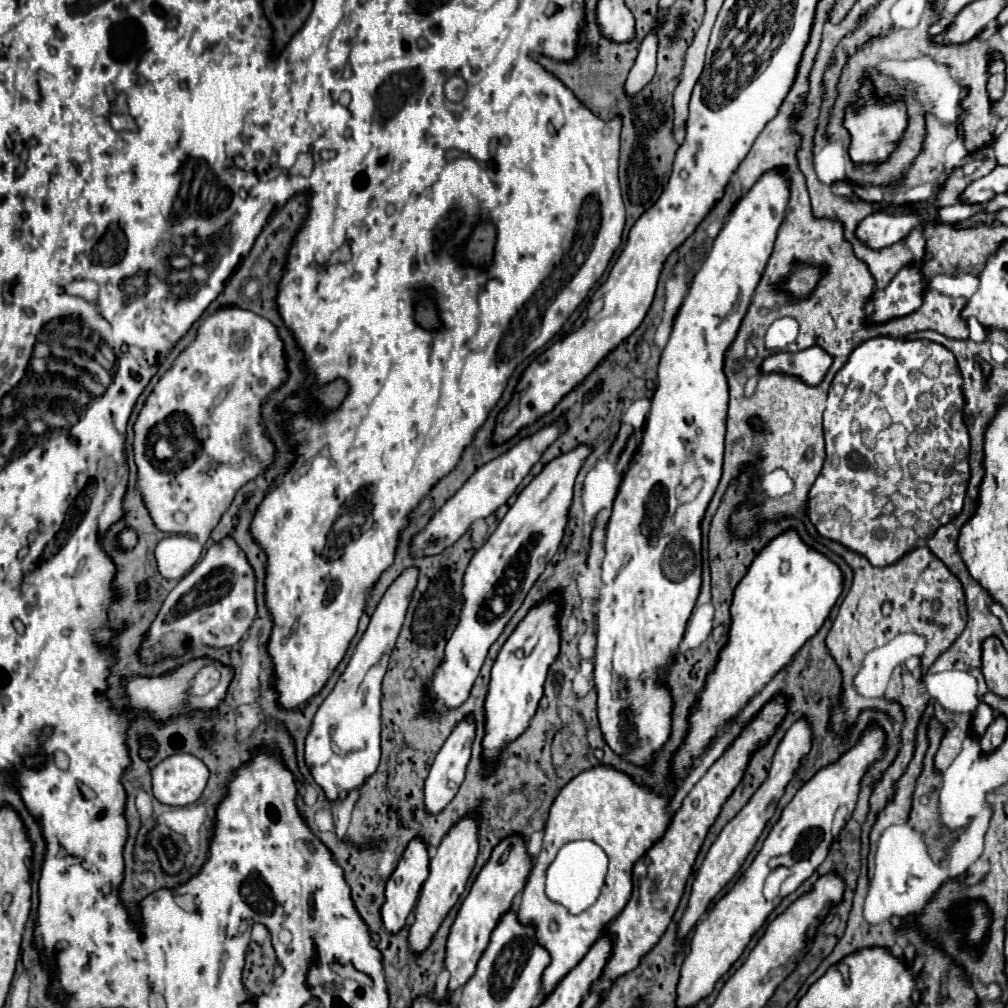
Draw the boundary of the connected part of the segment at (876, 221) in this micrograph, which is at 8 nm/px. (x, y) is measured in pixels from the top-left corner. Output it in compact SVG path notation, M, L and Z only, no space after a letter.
M927 212L921 214L909 214L909 216L887 216L887 214L873 214L867 216L859 228L857 238L871 248L879 250L889 244L895 244L897 240L909 236L909 232L919 226L927 218Z

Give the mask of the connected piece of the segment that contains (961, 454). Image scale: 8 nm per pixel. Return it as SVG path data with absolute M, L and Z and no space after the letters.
M875 336L853 348L847 362L831 382L827 408L823 414L827 458L819 478L815 480L815 486L809 492L809 516L815 528L819 530L819 534L835 542L841 542L853 552L863 554L873 566L891 566L897 560L901 560L907 552L911 552L923 538L929 540L939 526L945 526L949 520L959 516L969 484L969 432L963 420L963 406L965 406L965 398L961 392L961 372L957 368L955 356L945 346L919 338L911 340L911 338Z

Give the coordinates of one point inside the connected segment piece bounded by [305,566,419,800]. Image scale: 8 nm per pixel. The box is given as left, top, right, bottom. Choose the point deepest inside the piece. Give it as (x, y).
(348, 718)

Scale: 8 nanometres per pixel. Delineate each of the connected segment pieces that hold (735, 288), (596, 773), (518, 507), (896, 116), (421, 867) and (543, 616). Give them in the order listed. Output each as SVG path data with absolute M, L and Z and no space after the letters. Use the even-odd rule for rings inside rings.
M773 168L767 170L765 174L761 174L761 178L749 188L749 192L737 202L733 214L725 220L721 232L717 234L717 238L713 240L713 246L709 248L699 272L693 278L693 284L689 288L689 292L685 294L681 308L677 312L671 336L667 346L661 352L661 362L659 362L659 386L657 392L651 400L651 412L647 418L647 424L643 428L643 438L641 438L641 446L639 446L639 460L631 462L629 468L625 470L623 482L619 486L617 498L613 502L613 514L611 520L607 524L607 536L605 536L605 558L601 564L601 582L599 582L599 590L597 590L597 610L595 610L595 620L597 620L597 648L595 648L595 686L597 686L597 712L599 712L599 722L601 722L601 730L603 736L607 740L607 744L625 760L631 760L633 764L647 764L651 762L653 754L661 748L661 744L667 742L669 738L669 692L665 692L665 688L657 688L657 672L661 672L661 668L665 668L665 664L669 664L669 660L673 660L679 642L683 638L685 632L685 624L693 612L693 606L697 602L699 590L701 590L701 574L703 574L703 556L701 556L701 520L705 516L705 510L717 490L719 478L721 478L721 466L723 466L723 438L725 438L725 416L727 416L727 376L725 376L725 352L729 350L729 346L733 344L737 330L741 326L743 316L747 314L747 308L751 304L753 292L763 276L763 270L767 266L767 260L773 252L773 242L777 236L777 230L781 226L781 222L785 220L785 208L791 196L791 178L787 174L787 168ZM695 478L703 480L703 486L699 490L699 494L695 496L695 500L691 502L679 502L677 498L677 486L691 486L691 482Z
M609 764L581 772L555 798L545 824L543 848L523 888L517 910L521 924L533 924L537 942L551 954L551 964L543 972L545 994L549 994L559 980L581 962L593 942L603 934L605 926L625 908L633 890L633 866L667 832L673 818L671 800L673 798L669 794L659 794L641 786L633 780L633 776L619 772ZM573 840L591 840L599 844L609 858L609 870L601 894L597 902L581 914L571 914L565 906L549 900L545 894L545 872L549 864L555 860L559 848Z
M577 444L573 450L553 458L545 468L519 492L515 504L509 508L497 530L475 552L469 562L463 580L463 610L453 636L447 642L441 666L435 670L433 684L427 688L433 692L431 710L447 712L461 706L471 692L473 680L483 666L489 646L499 638L505 624L523 604L527 592L545 570L547 562L555 556L563 530L567 526L569 508L573 502L575 478L591 454L589 444Z
M865 80L861 88L861 100L857 102L859 110L849 108L845 118L845 128L851 134L851 160L863 164L863 162L881 162L889 158L889 152L895 148L895 142L901 140L903 130L907 128L907 108L903 102L893 104L877 104L873 100L873 86L869 80Z
M417 836L409 842L405 854L399 860L399 866L395 868L395 872L387 880L387 892L385 892L385 904L381 908L381 918L383 918L383 924L389 932L399 932L405 926L405 922L407 922L407 918L409 918L415 902L417 902L421 886L427 880L427 874L429 874L427 842L421 836Z
M549 592L537 606L533 606L525 618L517 624L513 634L505 640L503 648L491 670L491 684L485 702L485 738L483 758L495 762L507 742L515 740L533 718L537 704L543 696L543 682L549 666L555 662L561 644L559 614L563 610L563 592Z

